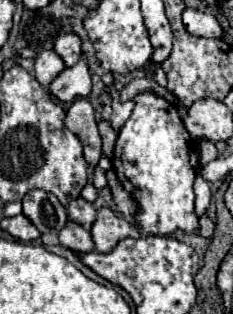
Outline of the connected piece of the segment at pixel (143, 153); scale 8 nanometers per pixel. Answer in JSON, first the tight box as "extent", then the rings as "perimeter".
{"extent":[112,92,200,234],"perimeter":[[[142,92],[134,98],[136,108],[116,138],[112,168],[136,202],[134,220],[146,234],[172,234],[176,230],[198,230],[192,184],[200,167],[198,144],[190,138],[178,108],[168,100]]]}

